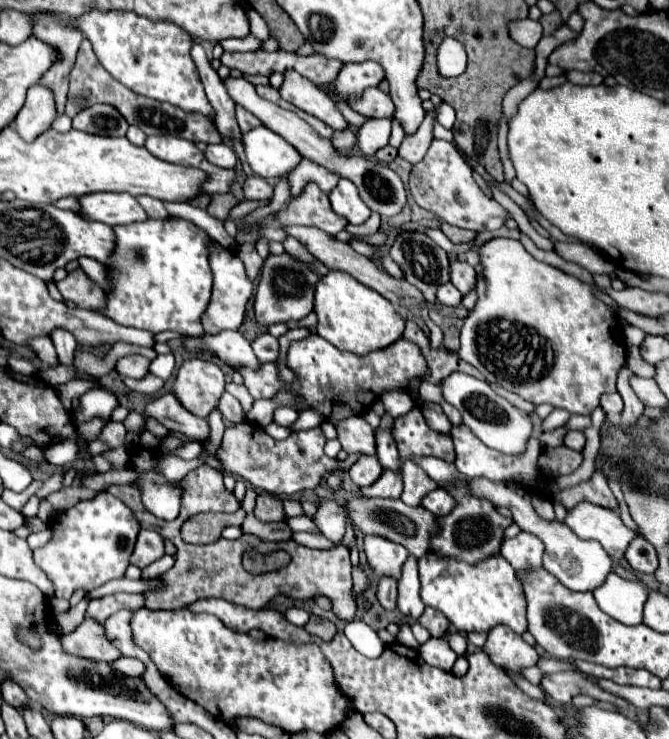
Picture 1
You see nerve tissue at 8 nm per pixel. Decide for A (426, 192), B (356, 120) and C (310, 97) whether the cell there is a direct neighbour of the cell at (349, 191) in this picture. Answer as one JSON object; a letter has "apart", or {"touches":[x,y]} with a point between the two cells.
{"A":"apart","B":"apart","C":"apart"}

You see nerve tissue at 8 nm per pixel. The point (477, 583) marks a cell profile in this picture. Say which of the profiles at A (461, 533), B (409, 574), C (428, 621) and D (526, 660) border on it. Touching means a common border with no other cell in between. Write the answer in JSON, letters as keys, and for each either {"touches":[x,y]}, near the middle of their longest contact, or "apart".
{"A":{"touches":[459,558]},"B":{"touches":[419,584]},"C":{"touches":[439,610]},"D":{"touches":[505,625]}}

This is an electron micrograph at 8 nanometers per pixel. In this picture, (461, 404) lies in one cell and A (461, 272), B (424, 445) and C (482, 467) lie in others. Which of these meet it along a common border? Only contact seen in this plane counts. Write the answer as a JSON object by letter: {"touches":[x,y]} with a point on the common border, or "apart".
{"A":"apart","B":"apart","C":{"touches":[496,449]}}

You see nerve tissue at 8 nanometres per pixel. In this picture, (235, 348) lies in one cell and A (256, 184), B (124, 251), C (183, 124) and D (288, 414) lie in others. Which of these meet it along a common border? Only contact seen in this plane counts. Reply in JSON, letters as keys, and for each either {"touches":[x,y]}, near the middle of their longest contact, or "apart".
{"A":"apart","B":{"touches":[192,334]},"C":"apart","D":"apart"}

